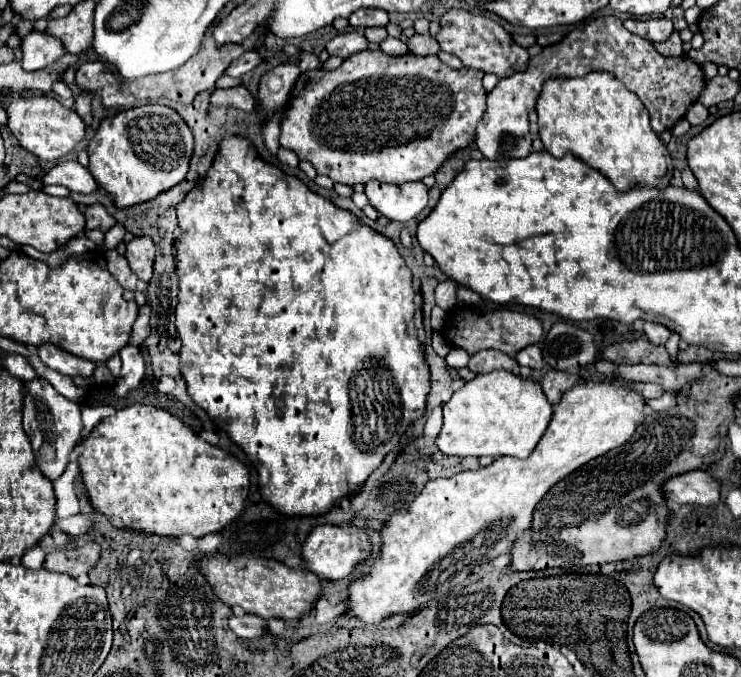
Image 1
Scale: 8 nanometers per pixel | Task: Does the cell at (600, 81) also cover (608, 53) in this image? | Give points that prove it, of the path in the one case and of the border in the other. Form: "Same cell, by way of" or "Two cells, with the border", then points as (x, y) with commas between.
Two cells, with the border (546, 81), (555, 77), (582, 77), (591, 71), (606, 71), (620, 79), (629, 91), (635, 93), (647, 110)

